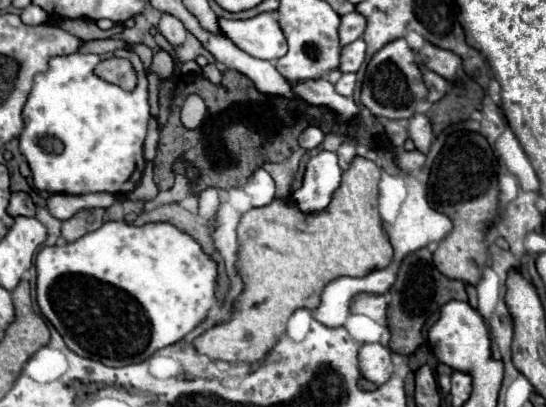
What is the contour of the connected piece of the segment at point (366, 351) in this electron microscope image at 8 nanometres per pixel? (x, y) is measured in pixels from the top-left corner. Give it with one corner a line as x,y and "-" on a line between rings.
368,343
360,349
360,355
358,355
358,361
360,361
360,373
376,383
376,385
382,385
390,379
390,373
388,373
388,365
390,365
390,349
380,345
380,343

